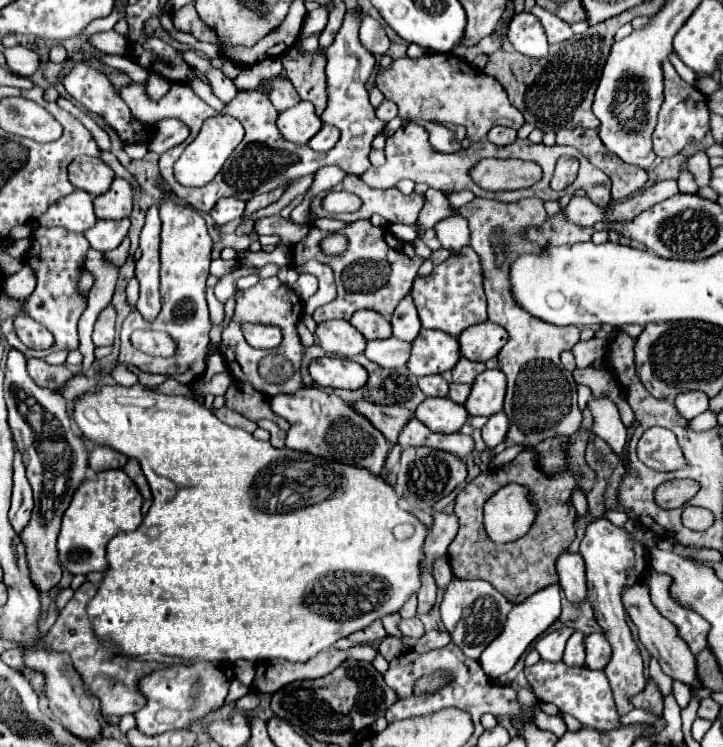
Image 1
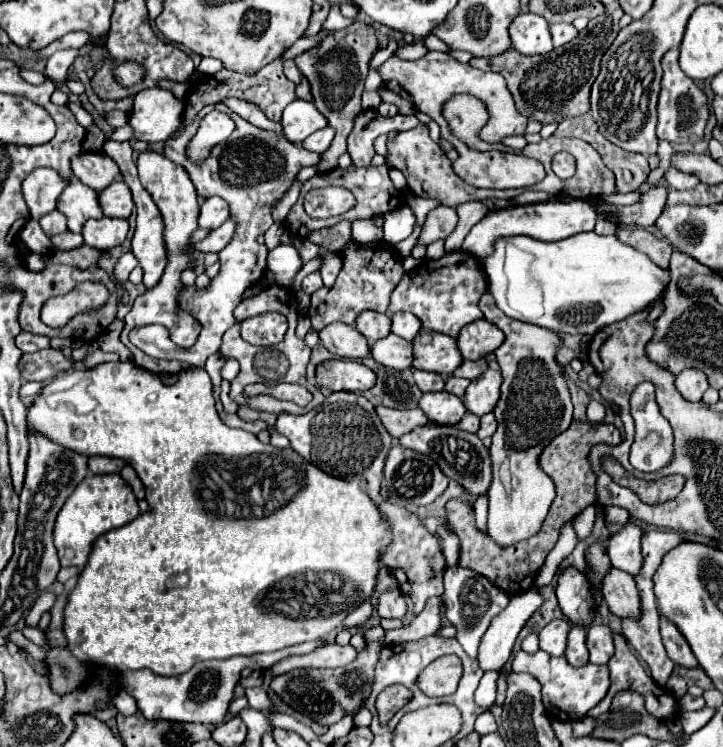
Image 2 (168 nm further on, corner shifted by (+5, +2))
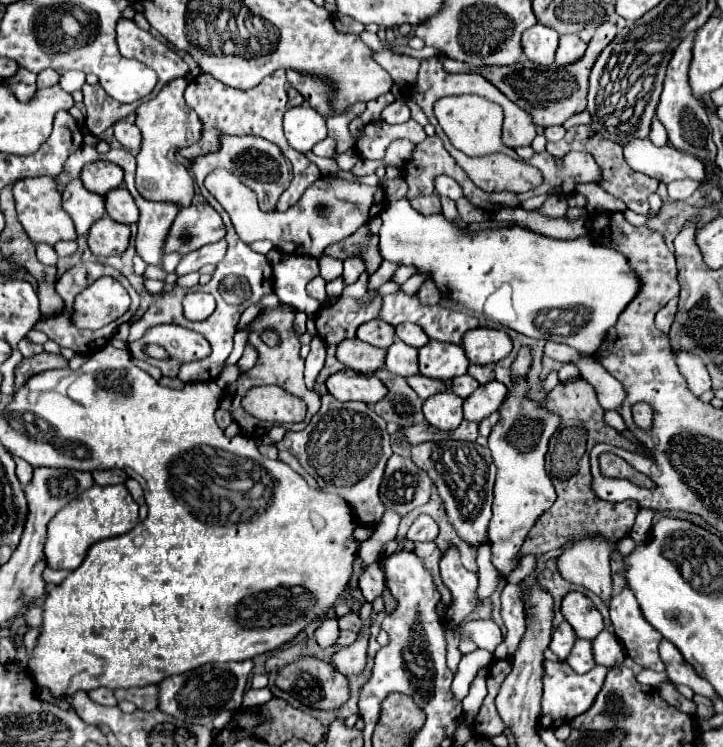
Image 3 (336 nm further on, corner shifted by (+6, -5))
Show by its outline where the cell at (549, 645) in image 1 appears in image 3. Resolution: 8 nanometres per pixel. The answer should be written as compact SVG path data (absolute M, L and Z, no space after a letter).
M562 622L554 632L552 632L552 640L550 640L550 650L560 658L560 660L566 660L572 646L576 642L576 634L572 630L572 626L568 622Z

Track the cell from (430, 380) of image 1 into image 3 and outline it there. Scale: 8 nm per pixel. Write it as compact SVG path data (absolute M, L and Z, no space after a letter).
M414 374L410 378L406 378L410 388L422 398L430 398L432 394L438 394L438 392L444 392L446 390L446 384L442 380L434 380L434 378L428 378L428 376L422 376L422 374Z

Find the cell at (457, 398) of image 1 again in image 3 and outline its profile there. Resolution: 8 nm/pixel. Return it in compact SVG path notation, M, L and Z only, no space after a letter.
M468 374L458 376L458 378L452 380L452 392L454 392L456 396L460 396L460 398L468 398L478 386L480 386L480 384L478 384L476 380L472 380Z

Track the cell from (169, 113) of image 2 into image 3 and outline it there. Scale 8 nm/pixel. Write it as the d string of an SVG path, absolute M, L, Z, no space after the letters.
M122 120L122 122L114 124L114 136L128 150L138 150L140 148L140 130L138 130L136 124L132 124L128 120Z

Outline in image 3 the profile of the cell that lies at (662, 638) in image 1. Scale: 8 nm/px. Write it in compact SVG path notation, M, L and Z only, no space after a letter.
M600 536L570 542L566 552L558 558L560 574L608 602L612 596L612 574L608 562L612 552L614 542L606 542Z

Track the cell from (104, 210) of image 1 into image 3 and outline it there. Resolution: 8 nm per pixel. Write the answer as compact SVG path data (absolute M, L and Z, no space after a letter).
M118 186L116 190L110 190L104 196L104 200L106 200L106 214L112 220L120 224L132 224L138 220L138 208L126 186Z

